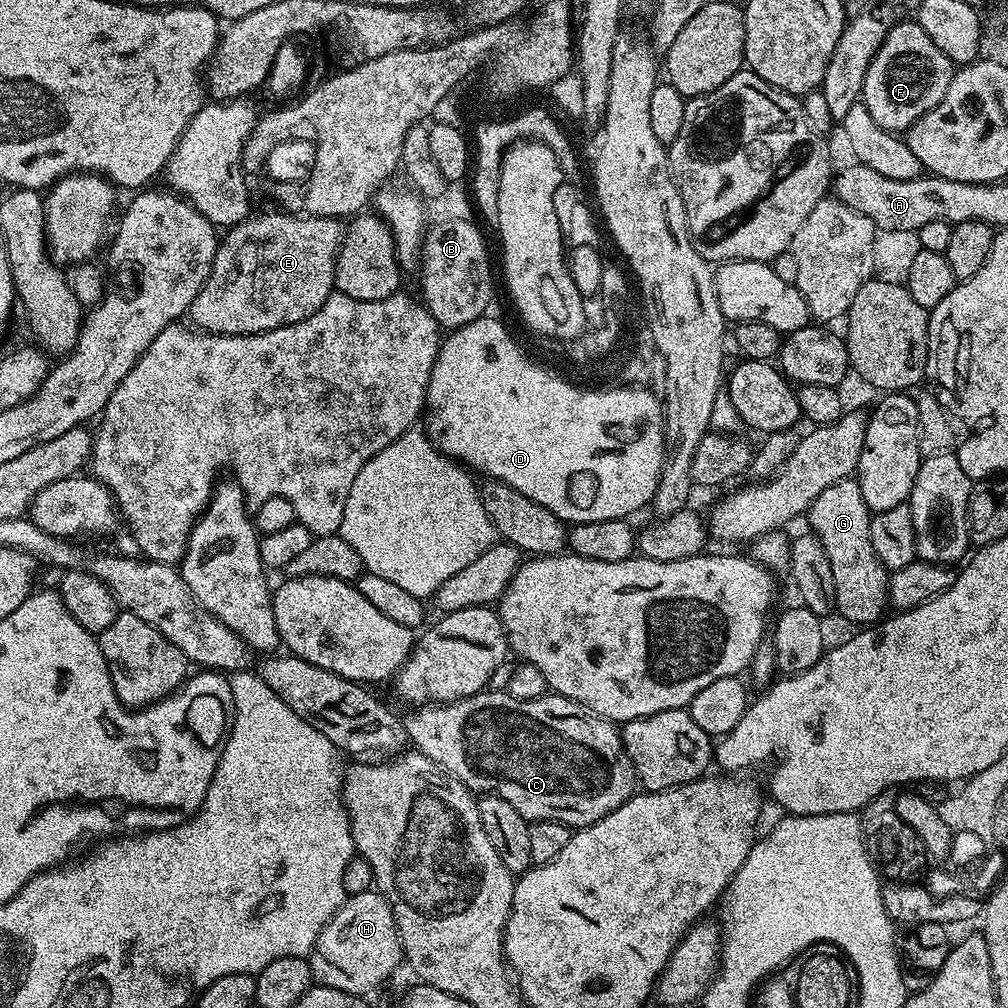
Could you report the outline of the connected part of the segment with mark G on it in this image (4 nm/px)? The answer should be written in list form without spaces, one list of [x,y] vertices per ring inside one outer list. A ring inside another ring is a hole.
[[[852,478],[834,482],[832,488],[822,490],[806,513],[807,527],[822,542],[826,558],[830,558],[830,570],[834,570],[835,611],[856,624],[852,626],[875,625],[885,615],[884,608],[889,607],[890,572],[878,554],[874,554],[874,546],[870,542],[872,517],[873,513],[868,511],[862,498],[862,490]]]

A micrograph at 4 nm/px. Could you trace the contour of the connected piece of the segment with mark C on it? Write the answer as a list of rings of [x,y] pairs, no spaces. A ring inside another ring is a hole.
[[[485,690],[475,692],[472,696],[467,696],[461,700],[450,700],[446,704],[425,704],[411,709],[412,713],[406,716],[406,731],[411,747],[417,752],[421,752],[430,762],[439,764],[445,772],[450,773],[458,782],[462,782],[474,794],[491,794],[500,798],[506,798],[518,814],[529,822],[538,820],[549,820],[550,822],[562,822],[573,830],[585,828],[618,810],[618,806],[626,803],[637,791],[638,781],[636,771],[630,762],[630,758],[624,752],[624,738],[621,729],[613,721],[604,720],[601,716],[596,716],[588,708],[582,707],[578,702],[574,702],[565,696],[555,694],[545,694],[533,700],[519,700],[509,694],[508,691],[494,692]]]

